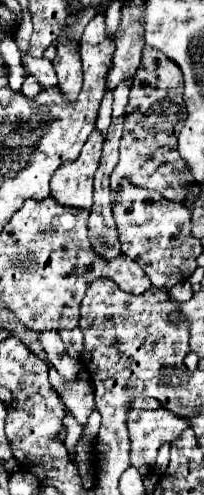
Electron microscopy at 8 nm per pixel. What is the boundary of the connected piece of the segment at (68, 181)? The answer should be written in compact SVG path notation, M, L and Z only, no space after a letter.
M94 130L80 156L68 164L62 164L54 172L50 188L58 204L86 210L92 206L92 180L100 162L102 146L104 134L100 130Z

